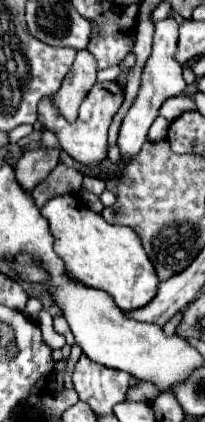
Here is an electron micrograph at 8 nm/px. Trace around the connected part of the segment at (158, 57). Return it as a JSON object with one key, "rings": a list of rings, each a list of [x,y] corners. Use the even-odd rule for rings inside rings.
{"rings":[[[166,17],[154,25],[152,53],[146,61],[138,95],[126,113],[118,135],[118,145],[124,159],[134,159],[138,155],[138,149],[142,149],[142,145],[148,141],[146,137],[148,129],[158,117],[158,109],[164,105],[164,101],[168,101],[170,97],[178,97],[186,91],[186,81],[182,79],[182,65],[176,61],[176,43],[178,43],[178,23],[174,21],[174,17]]]}

